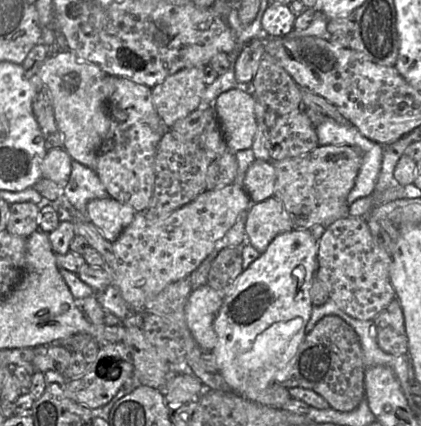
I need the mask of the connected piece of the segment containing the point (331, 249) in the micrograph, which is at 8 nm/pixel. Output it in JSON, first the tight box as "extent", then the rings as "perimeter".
{"extent":[317,217,396,321],"perimeter":[[[343,217],[325,227],[318,240],[317,278],[325,285],[329,299],[349,316],[363,321],[374,318],[396,298],[390,279],[392,257],[373,238],[364,217]]]}

